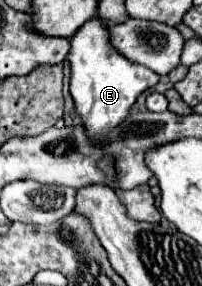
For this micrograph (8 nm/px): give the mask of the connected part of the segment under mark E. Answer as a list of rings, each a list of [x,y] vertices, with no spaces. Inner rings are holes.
[[[96,18],[88,20],[70,40],[70,66],[72,66],[72,78],[70,78],[70,94],[74,98],[76,112],[82,118],[86,136],[94,140],[96,144],[102,144],[108,140],[110,132],[116,130],[124,118],[128,118],[132,104],[136,98],[152,88],[152,84],[158,82],[158,74],[126,60],[122,54],[118,54],[110,40],[108,30],[102,26]]]

